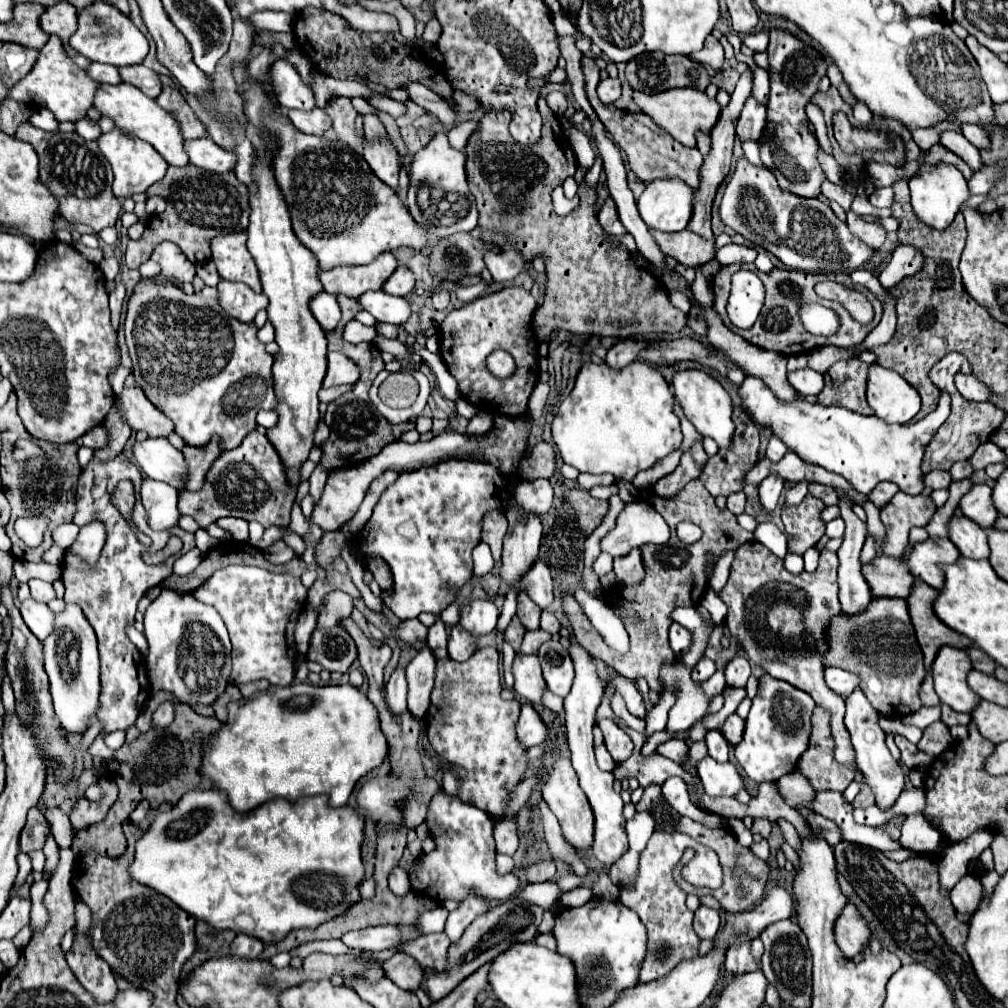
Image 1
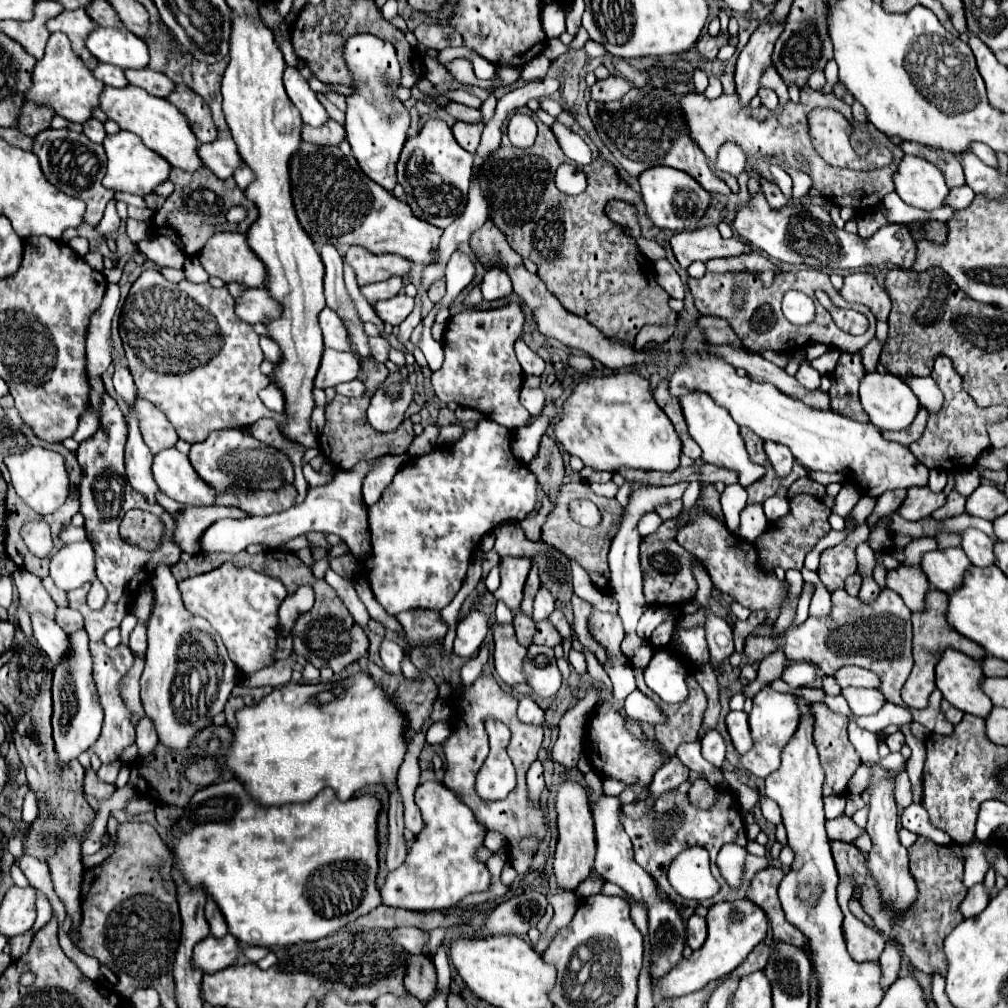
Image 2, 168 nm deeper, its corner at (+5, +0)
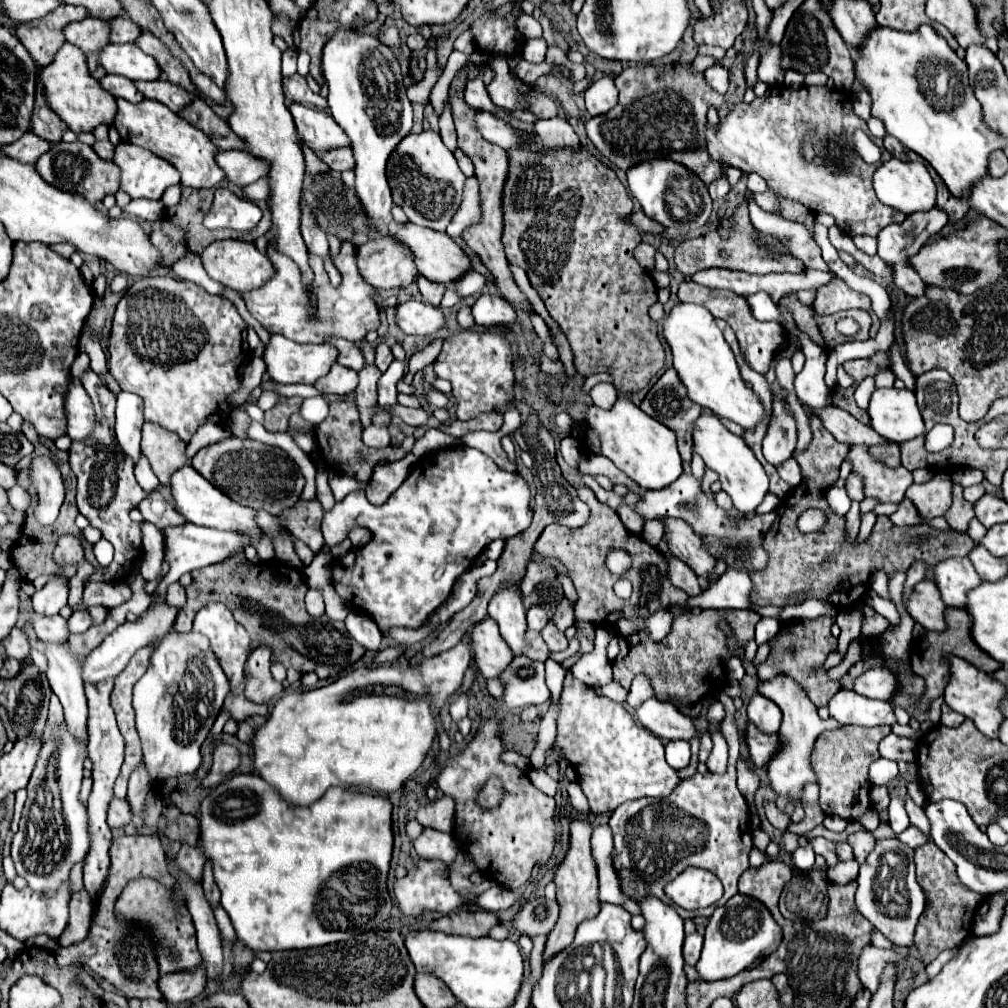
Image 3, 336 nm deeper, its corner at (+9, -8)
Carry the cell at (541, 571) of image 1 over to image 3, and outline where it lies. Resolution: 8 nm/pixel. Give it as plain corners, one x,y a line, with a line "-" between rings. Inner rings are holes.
530,607
526,617
528,617
528,629
534,629
534,631
542,631
544,625
548,623
548,615
542,607

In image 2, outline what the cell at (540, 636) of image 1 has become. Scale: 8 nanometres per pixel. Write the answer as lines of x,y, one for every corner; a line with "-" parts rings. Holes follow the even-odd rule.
542,621
542,623
536,623
534,643
536,645
546,645
546,647
556,647
558,643
562,643
562,637
550,621

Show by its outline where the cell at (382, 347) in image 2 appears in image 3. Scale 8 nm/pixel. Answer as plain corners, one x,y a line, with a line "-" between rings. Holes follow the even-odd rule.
380,343
380,345
376,347
376,367
384,373
384,371
388,369
388,365
392,363
392,359
394,359
394,355
392,355
390,347
388,347
386,343

